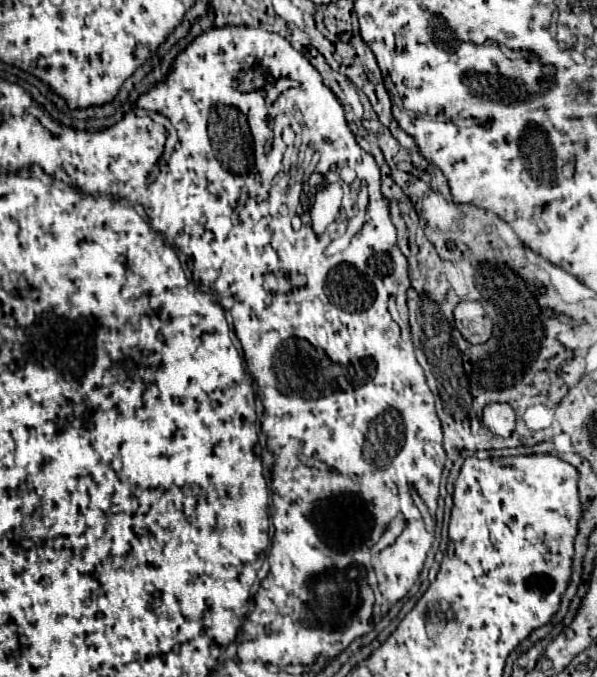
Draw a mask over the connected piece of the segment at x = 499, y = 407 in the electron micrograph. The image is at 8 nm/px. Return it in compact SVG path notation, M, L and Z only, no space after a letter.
M489 404L483 410L483 424L503 438L515 430L515 410L509 404Z

